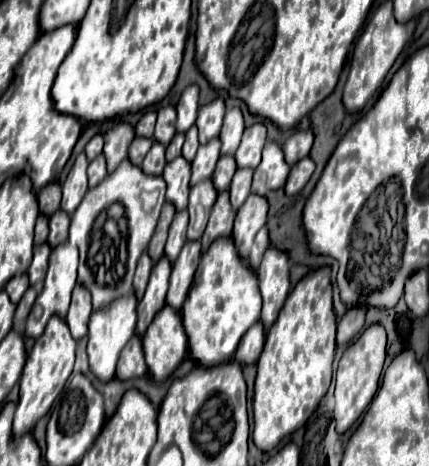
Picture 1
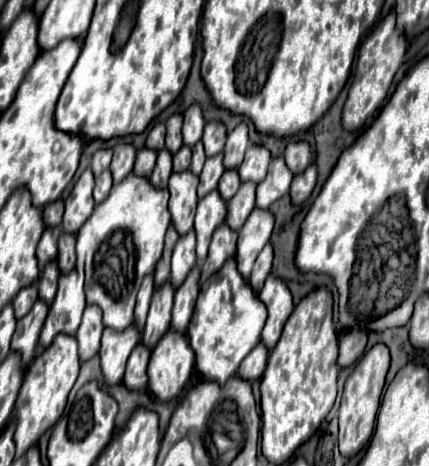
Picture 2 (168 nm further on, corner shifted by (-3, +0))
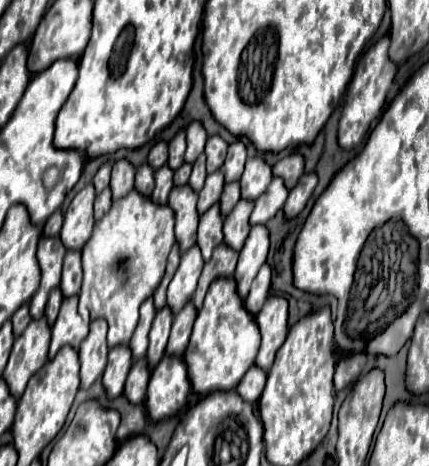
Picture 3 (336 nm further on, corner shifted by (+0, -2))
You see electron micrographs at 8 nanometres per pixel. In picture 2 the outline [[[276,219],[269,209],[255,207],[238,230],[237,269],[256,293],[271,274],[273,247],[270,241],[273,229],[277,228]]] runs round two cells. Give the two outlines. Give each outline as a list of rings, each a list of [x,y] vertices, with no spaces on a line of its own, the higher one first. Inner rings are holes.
[[[255,207],[245,224],[238,230],[235,260],[238,272],[246,281],[250,278],[258,254],[271,241],[273,229],[277,228],[274,224],[276,219],[277,216],[269,209]]]
[[[269,242],[262,248],[262,251],[257,256],[255,264],[252,267],[252,273],[250,275],[249,282],[250,287],[258,293],[262,289],[262,285],[265,284],[266,278],[271,274],[273,261],[273,247]]]

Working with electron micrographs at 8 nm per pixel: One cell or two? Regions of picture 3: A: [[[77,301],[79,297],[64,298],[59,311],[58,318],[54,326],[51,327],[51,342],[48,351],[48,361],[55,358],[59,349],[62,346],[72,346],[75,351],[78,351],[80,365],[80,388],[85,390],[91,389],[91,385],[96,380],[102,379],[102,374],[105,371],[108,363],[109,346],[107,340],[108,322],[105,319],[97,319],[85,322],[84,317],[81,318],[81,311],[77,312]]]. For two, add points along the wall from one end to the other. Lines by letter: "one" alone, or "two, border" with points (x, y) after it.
A: two, border (89, 322), (88, 333), (79, 344), (78, 350)

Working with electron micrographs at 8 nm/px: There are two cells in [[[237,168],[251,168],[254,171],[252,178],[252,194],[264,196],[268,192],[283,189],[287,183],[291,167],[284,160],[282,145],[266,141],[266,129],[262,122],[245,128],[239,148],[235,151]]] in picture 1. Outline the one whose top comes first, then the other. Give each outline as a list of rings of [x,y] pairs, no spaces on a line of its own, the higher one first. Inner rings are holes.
[[[262,122],[245,128],[239,148],[235,151],[237,168],[255,168],[262,160],[262,150],[266,143],[266,129]]]
[[[266,141],[262,160],[252,178],[252,194],[264,196],[268,192],[283,189],[291,167],[284,160],[282,145]]]

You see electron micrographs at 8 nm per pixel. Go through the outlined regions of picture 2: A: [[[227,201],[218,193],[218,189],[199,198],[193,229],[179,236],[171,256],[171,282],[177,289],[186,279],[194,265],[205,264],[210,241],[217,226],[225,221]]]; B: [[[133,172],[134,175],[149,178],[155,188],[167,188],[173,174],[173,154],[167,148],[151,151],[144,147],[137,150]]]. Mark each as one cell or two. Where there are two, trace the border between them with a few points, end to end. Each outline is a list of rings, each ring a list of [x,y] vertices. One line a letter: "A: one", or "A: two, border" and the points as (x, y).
A: two, border (193, 228), (195, 246), (197, 264)
B: two, border (157, 151), (155, 163), (149, 177)

